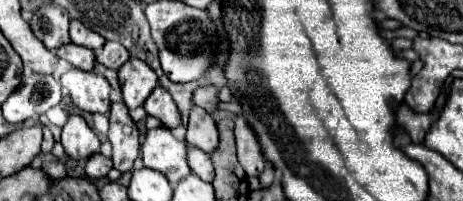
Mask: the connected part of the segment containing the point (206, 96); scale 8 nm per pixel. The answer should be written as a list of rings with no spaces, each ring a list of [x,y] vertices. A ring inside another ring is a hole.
[[[201,86],[193,94],[193,102],[201,108],[205,108],[209,114],[215,114],[219,110],[219,96],[215,86]]]

